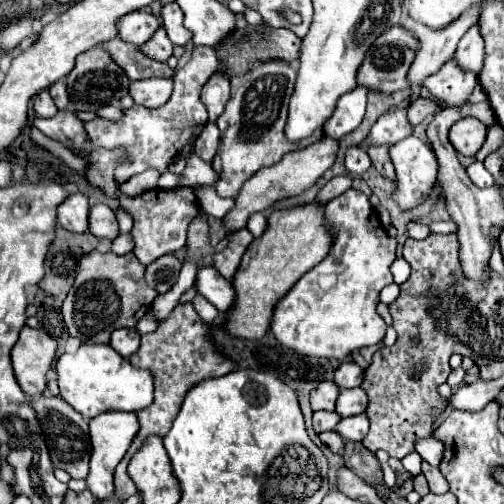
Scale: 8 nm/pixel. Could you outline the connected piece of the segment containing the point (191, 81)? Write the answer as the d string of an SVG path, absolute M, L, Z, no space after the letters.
M194 46L188 64L174 74L174 92L164 106L148 110L144 106L134 104L132 108L122 108L120 120L102 120L102 118L90 120L84 124L88 142L82 148L74 148L72 152L76 156L88 156L96 148L106 148L106 150L122 148L126 152L126 158L122 158L114 170L114 180L118 184L128 182L132 176L148 168L166 172L170 162L182 152L182 148L190 142L196 142L196 138L200 136L202 128L208 122L208 110L200 100L200 90L216 70L218 70L216 50L208 46Z

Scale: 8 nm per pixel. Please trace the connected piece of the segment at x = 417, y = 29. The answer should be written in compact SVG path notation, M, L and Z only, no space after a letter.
M472 6L460 18L456 18L452 26L448 24L442 30L432 30L411 18L401 24L405 29L414 32L420 40L420 50L416 54L414 64L410 66L410 76L408 76L412 82L412 100L420 96L420 80L440 70L440 66L456 52L456 46L464 36L464 32L470 26L474 26L478 18L480 18L480 8Z

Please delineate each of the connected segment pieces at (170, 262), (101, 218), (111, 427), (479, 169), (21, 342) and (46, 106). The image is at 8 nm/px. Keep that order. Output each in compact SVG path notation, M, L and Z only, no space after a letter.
M166 254L164 258L158 258L156 262L148 264L148 268L146 268L148 286L156 288L160 294L168 292L172 288L172 284L176 282L176 276L178 276L182 264L184 264L184 260L180 260L174 254Z
M98 204L90 210L90 232L96 238L114 240L118 236L118 220L114 216L114 210L110 210L104 204Z
M104 412L96 418L90 418L88 426L90 426L92 456L90 456L90 472L86 476L86 484L92 496L98 502L104 502L104 500L110 500L114 494L114 468L130 448L130 442L136 436L136 430L140 428L140 424L136 414L132 412Z
M474 162L474 164L470 164L468 168L468 176L470 176L470 180L478 186L478 188L490 188L490 186L496 186L496 180L494 180L494 176L484 168L484 164L482 162Z
M24 326L16 346L12 348L12 366L20 388L28 396L38 396L46 390L46 372L56 356L58 342L44 330Z
M42 90L40 94L34 96L34 110L36 110L38 116L44 116L44 118L54 116L54 114L58 112L58 108L56 108L56 104L52 102L52 96L48 94L48 90Z

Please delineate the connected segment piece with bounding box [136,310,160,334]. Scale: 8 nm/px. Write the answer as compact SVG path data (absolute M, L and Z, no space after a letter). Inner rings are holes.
M150 310L150 314L146 314L138 324L136 324L136 330L140 332L140 334L146 334L146 332L154 332L158 326L160 326L160 322L152 316L154 312Z

